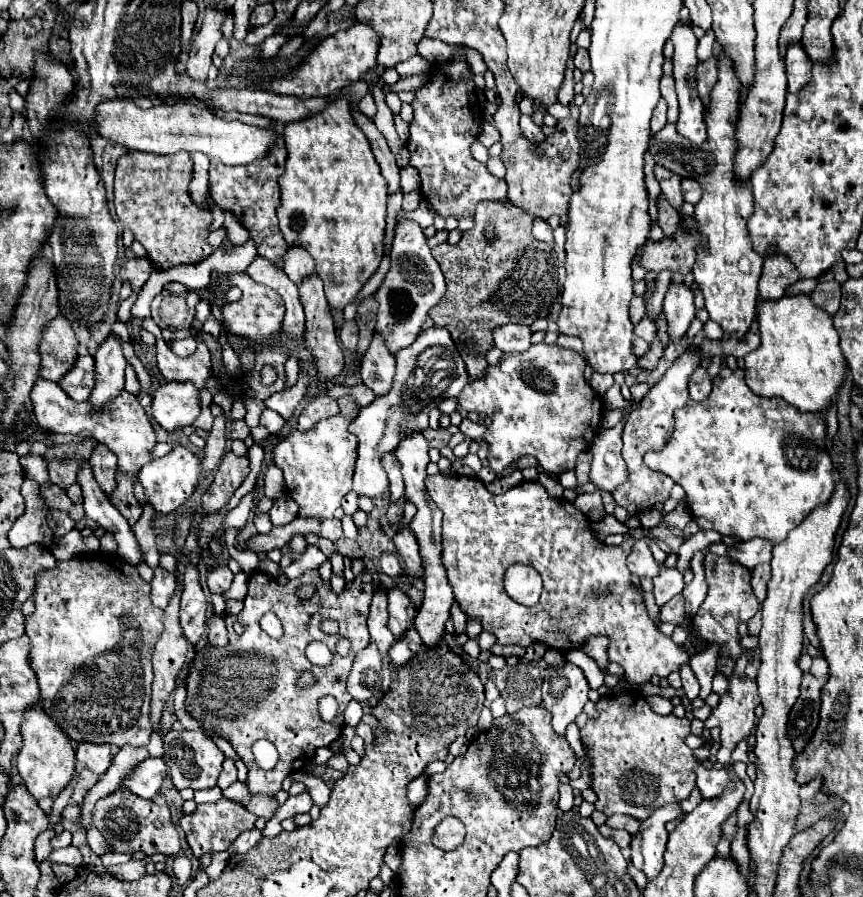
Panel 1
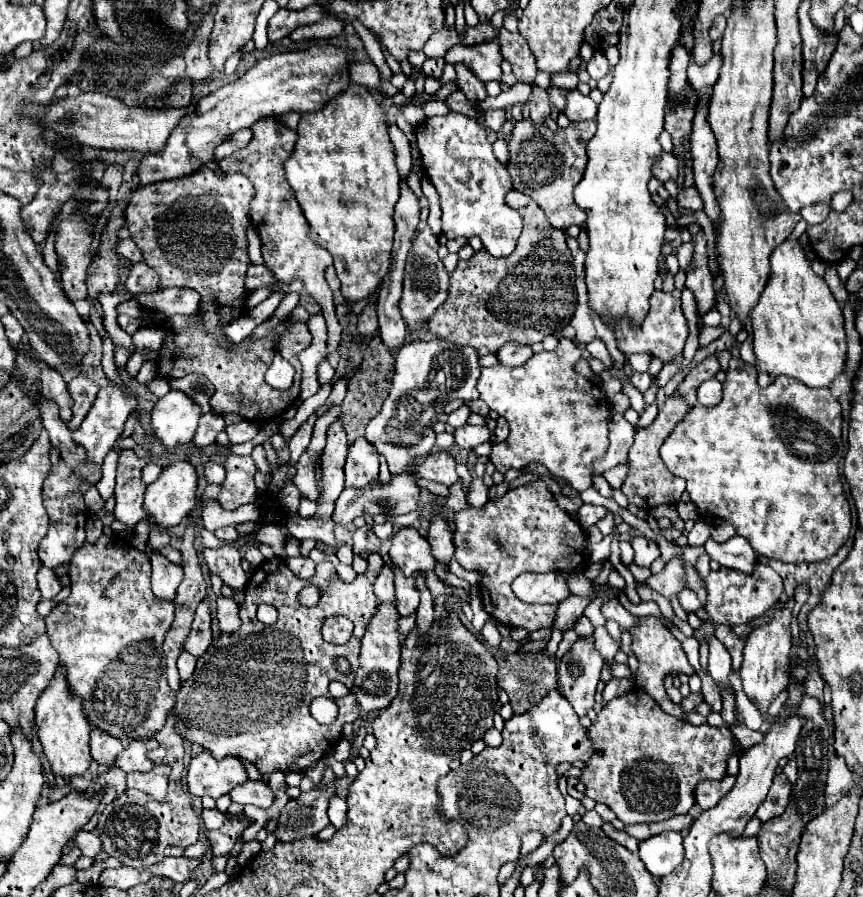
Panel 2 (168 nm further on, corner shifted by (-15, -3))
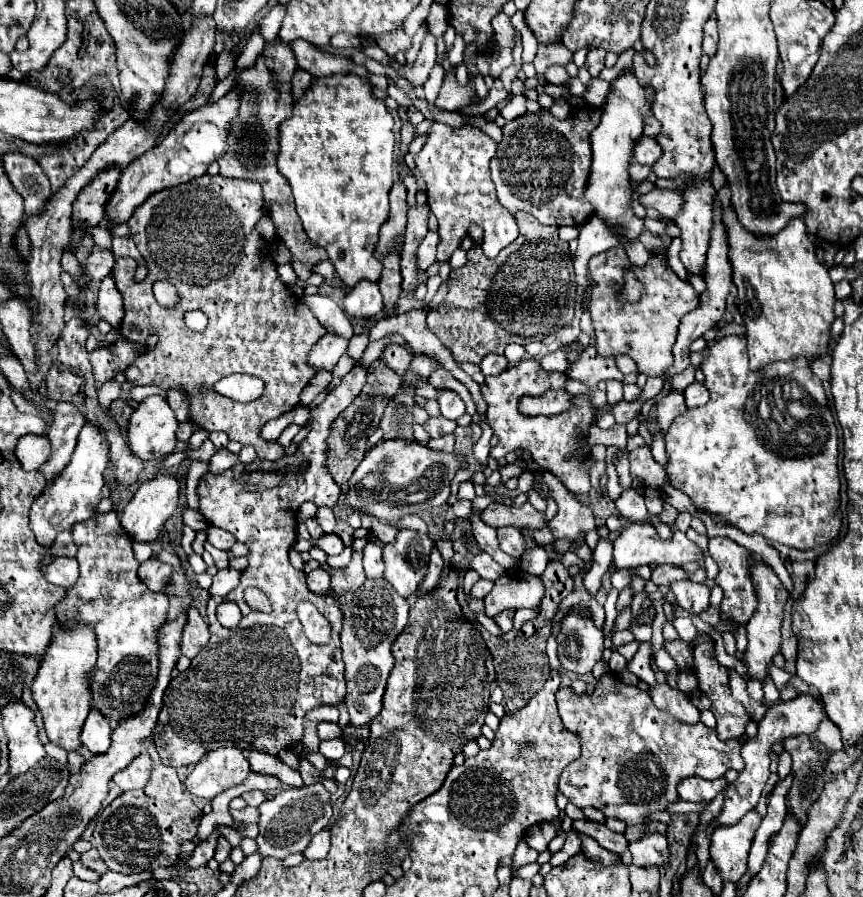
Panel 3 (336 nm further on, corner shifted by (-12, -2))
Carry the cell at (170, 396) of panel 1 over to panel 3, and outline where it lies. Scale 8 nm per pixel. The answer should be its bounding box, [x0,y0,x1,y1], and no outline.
[129,397,179,461]

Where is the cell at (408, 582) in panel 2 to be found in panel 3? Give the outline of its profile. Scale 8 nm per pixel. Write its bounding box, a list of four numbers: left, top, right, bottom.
[383,529,433,599]

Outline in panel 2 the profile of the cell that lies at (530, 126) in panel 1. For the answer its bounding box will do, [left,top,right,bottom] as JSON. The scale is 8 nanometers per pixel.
[528,82,550,124]

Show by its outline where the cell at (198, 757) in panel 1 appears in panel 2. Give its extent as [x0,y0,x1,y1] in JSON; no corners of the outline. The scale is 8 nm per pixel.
[188,750,248,798]

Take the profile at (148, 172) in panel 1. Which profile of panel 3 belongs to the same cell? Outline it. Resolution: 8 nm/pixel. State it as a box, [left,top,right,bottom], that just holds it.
[113,173,327,461]

